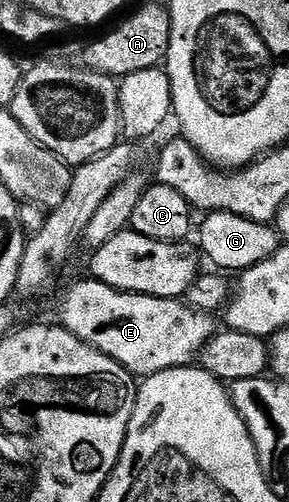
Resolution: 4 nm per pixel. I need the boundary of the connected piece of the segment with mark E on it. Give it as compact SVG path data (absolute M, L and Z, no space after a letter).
M85 278L64 296L59 323L82 342L118 362L136 378L162 370L189 367L218 331L213 317L194 310L183 299L167 300L119 292L102 282Z

